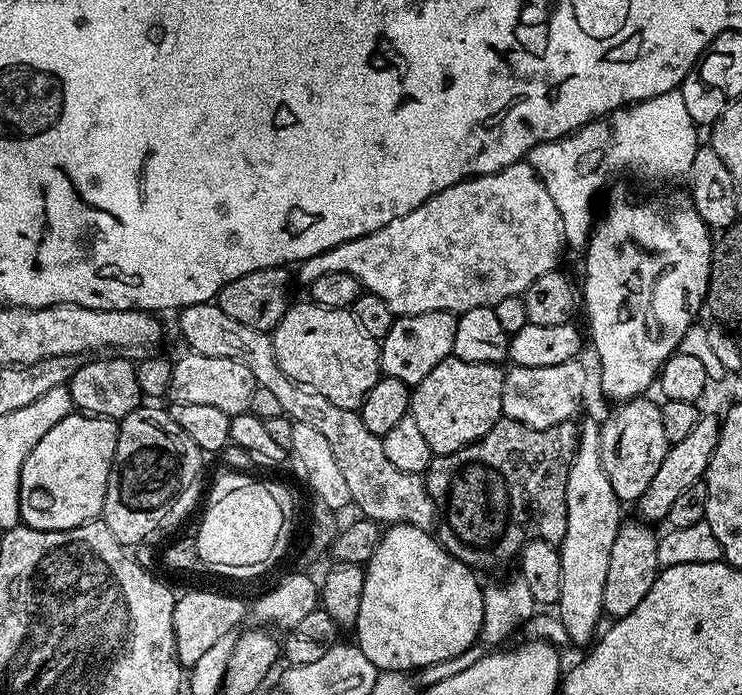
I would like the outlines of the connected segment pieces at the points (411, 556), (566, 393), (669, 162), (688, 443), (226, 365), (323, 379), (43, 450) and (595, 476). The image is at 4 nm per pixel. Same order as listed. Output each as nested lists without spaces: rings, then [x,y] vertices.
[[[409,524],[385,527],[378,550],[364,568],[355,643],[382,672],[410,672],[462,654],[480,638],[483,587],[476,576],[473,569],[450,555],[429,529]]]
[[[579,359],[559,366],[512,366],[504,372],[502,386],[503,419],[522,422],[534,430],[546,430],[572,420],[588,388],[588,372]]]
[[[680,91],[658,94],[649,100],[638,100],[611,115],[601,116],[599,120],[591,120],[577,132],[551,140],[545,144],[534,146],[526,160],[536,169],[540,180],[550,190],[554,198],[554,206],[558,206],[558,214],[562,214],[562,230],[564,242],[569,249],[587,249],[588,239],[592,236],[594,215],[592,203],[600,191],[605,191],[604,183],[611,178],[612,172],[633,172],[636,176],[645,176],[648,180],[676,180],[687,177],[690,166],[694,162],[696,149],[701,147],[702,140],[696,137],[698,125],[690,118],[690,110],[686,110],[686,102]]]
[[[701,415],[699,422],[694,426],[694,431],[687,438],[682,438],[682,442],[669,447],[666,458],[662,458],[662,466],[658,466],[654,478],[650,478],[650,486],[646,486],[646,490],[642,490],[642,494],[634,501],[634,508],[640,511],[639,519],[641,521],[667,521],[670,514],[670,505],[689,486],[694,486],[694,482],[704,479],[704,474],[710,466],[710,454],[714,454],[714,446],[718,444],[720,421],[721,417],[719,415]]]
[[[191,350],[185,353],[185,356],[175,357],[172,365],[168,404],[214,406],[231,417],[249,411],[250,398],[258,385],[242,362],[234,362],[234,358],[209,358]]]
[[[305,302],[293,303],[288,312],[278,322],[278,326],[272,329],[270,333],[272,345],[274,346],[274,358],[278,366],[294,382],[306,385],[307,388],[318,390],[334,406],[342,406],[353,410],[359,409],[360,403],[370,394],[370,390],[380,381],[380,345],[377,340],[370,338],[362,326],[352,317],[351,311],[346,308],[327,308],[321,304]]]
[[[87,414],[67,416],[53,426],[24,459],[20,471],[21,521],[29,528],[53,532],[97,519],[104,510],[117,431],[117,421]]]
[[[588,420],[578,428],[578,443],[572,465],[566,478],[566,534],[558,545],[562,562],[562,590],[558,601],[560,608],[560,624],[564,632],[576,644],[593,643],[597,635],[596,623],[605,615],[602,602],[602,590],[606,590],[606,569],[610,566],[610,546],[614,546],[614,538],[618,534],[622,517],[620,517],[620,501],[614,494],[614,486],[610,486],[610,478],[606,478],[606,470],[602,466],[600,453],[600,424]]]

